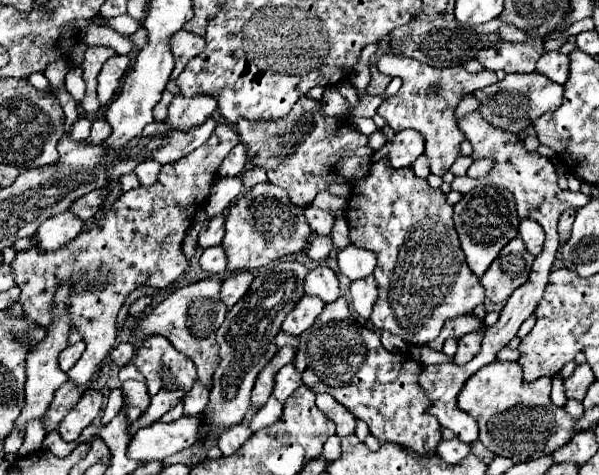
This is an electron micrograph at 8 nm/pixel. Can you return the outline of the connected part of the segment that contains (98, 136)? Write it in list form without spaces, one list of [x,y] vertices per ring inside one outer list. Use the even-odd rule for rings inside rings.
[[[97,119],[97,121],[93,121],[91,135],[89,135],[89,137],[87,137],[83,143],[87,143],[87,145],[89,145],[89,143],[91,143],[91,145],[95,143],[95,145],[97,145],[97,143],[101,143],[101,141],[103,141],[103,139],[105,139],[109,133],[111,133],[109,123],[107,123],[105,119]]]

